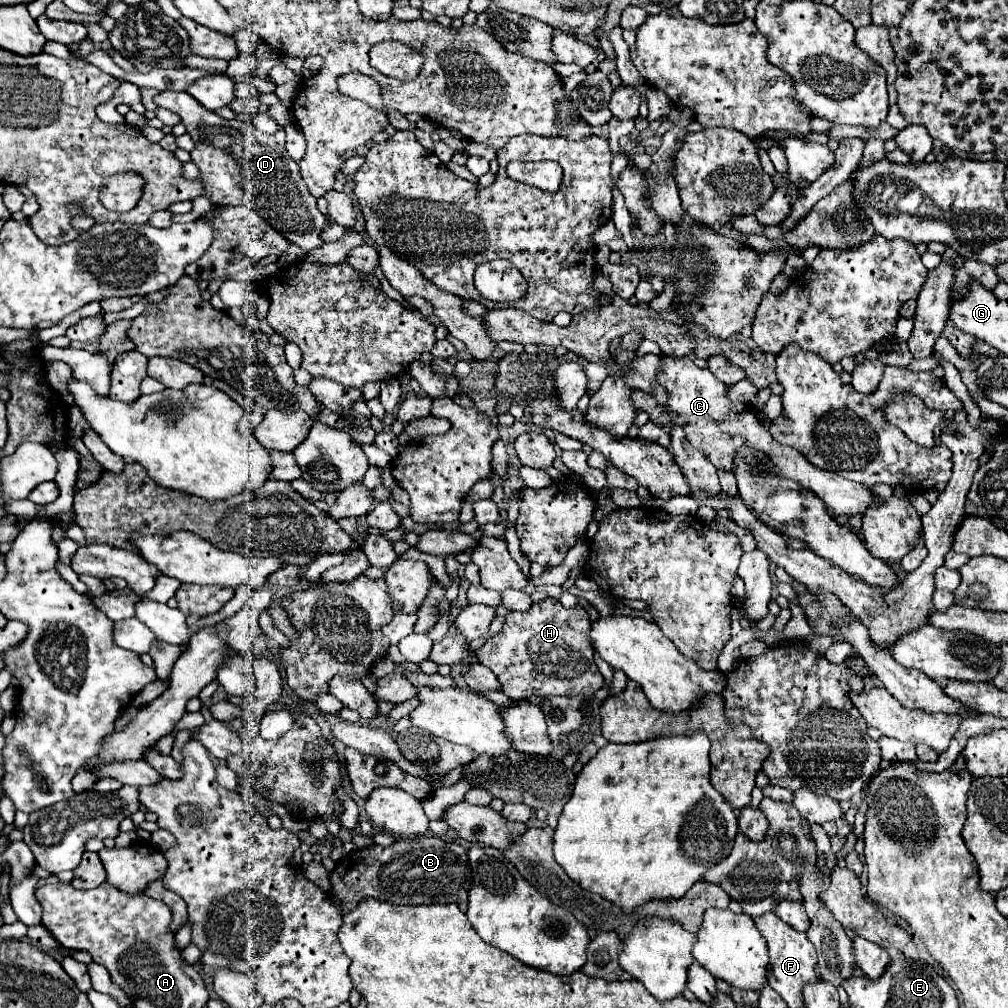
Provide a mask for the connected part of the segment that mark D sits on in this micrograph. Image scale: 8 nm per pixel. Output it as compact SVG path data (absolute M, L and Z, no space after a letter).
M164 90L154 96L154 104L176 112L196 142L196 148L190 152L190 156L200 168L200 180L206 186L206 196L210 196L214 204L244 204L254 208L254 212L258 212L274 230L282 232L286 240L300 246L304 252L324 244L320 234L326 226L326 216L316 208L316 198L310 196L310 190L300 176L298 164L282 146L276 144L274 136L258 132L254 124L244 124L236 118L220 118L216 112L196 104L188 92Z

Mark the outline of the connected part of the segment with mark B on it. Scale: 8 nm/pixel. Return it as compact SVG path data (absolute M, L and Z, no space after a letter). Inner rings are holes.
M414 836L400 838L390 848L370 846L350 852L336 864L330 880L332 892L340 898L344 910L354 910L364 898L376 898L402 906L454 902L462 912L466 912L472 872L466 848L462 844L454 840L442 840L438 836Z

